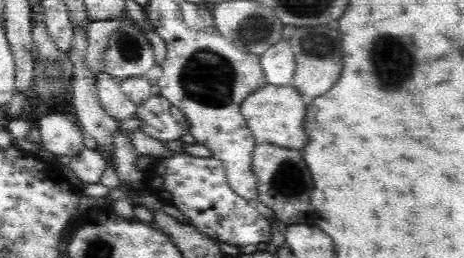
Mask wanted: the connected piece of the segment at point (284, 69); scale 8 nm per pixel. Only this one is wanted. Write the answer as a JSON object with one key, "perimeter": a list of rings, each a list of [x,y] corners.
{"perimeter":[[[283,39],[261,55],[261,68],[268,83],[290,85],[296,69],[295,55],[288,40]]]}

